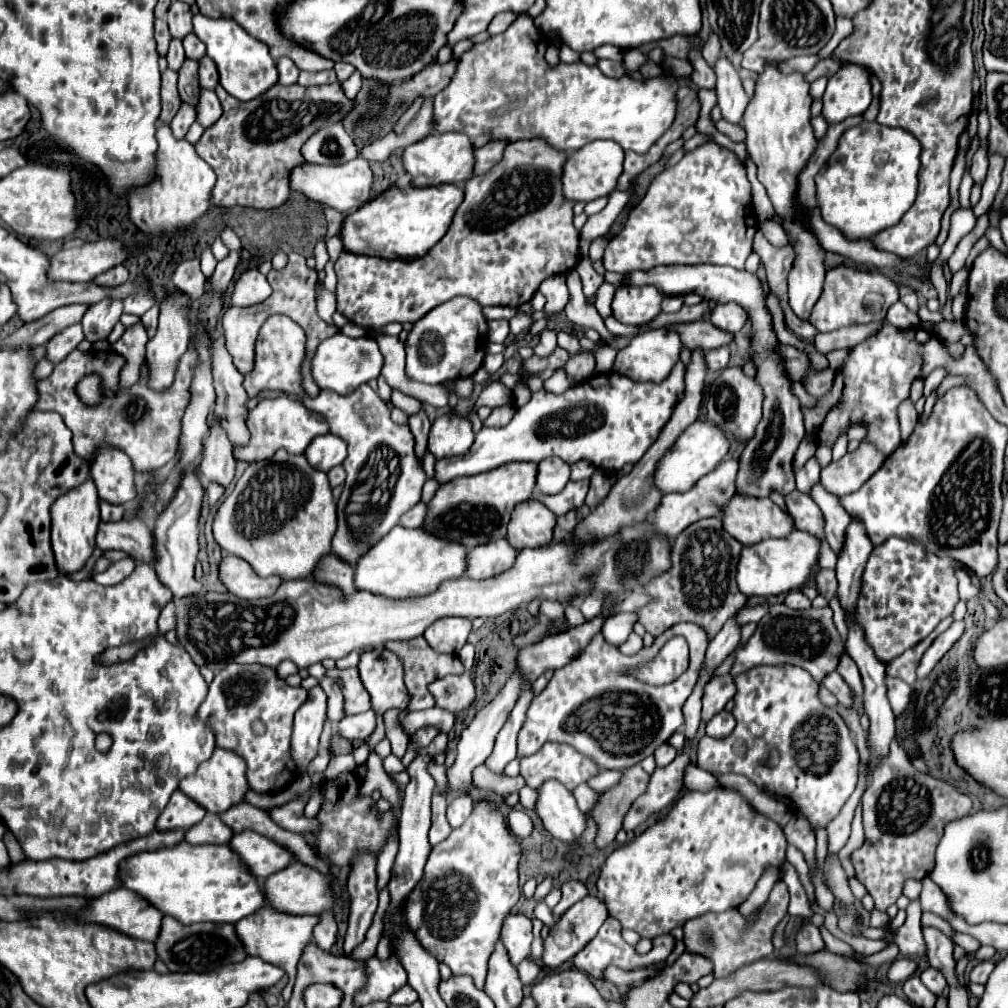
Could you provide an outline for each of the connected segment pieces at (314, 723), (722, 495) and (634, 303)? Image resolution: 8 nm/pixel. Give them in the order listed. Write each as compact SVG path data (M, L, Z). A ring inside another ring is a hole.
M320 685L308 691L308 699L294 715L292 753L300 771L318 755L318 739L326 723L326 693Z
M728 459L728 461L722 461L714 471L704 475L690 491L664 495L660 507L654 511L654 519L650 519L652 525L658 531L666 533L668 537L676 537L678 533L682 533L688 525L692 525L698 519L720 517L722 505L726 505L726 501L736 493L736 473L738 473L738 461Z
M618 287L612 301L612 315L626 325L648 325L660 315L664 295L652 287Z

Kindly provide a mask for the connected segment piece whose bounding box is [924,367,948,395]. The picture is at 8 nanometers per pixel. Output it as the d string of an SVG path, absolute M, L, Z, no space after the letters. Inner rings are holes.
M944 367L934 369L934 371L924 379L924 395L930 395L930 391L932 391L934 387L938 387L946 375L948 375L948 371L946 371Z

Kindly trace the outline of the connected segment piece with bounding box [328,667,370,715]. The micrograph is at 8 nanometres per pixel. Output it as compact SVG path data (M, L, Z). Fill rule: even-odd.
M334 667L332 671L328 671L328 675L332 675L342 685L346 715L364 713L366 709L370 709L370 695L362 685L356 667L352 667L352 669L336 669Z

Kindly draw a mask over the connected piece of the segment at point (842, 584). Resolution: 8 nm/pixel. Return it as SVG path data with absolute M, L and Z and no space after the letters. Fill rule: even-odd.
M852 517L846 527L846 537L842 551L838 553L836 563L836 579L838 579L838 597L842 605L854 605L858 597L858 577L862 577L862 569L866 567L866 557L870 555L872 541L866 535L864 523L858 517Z

